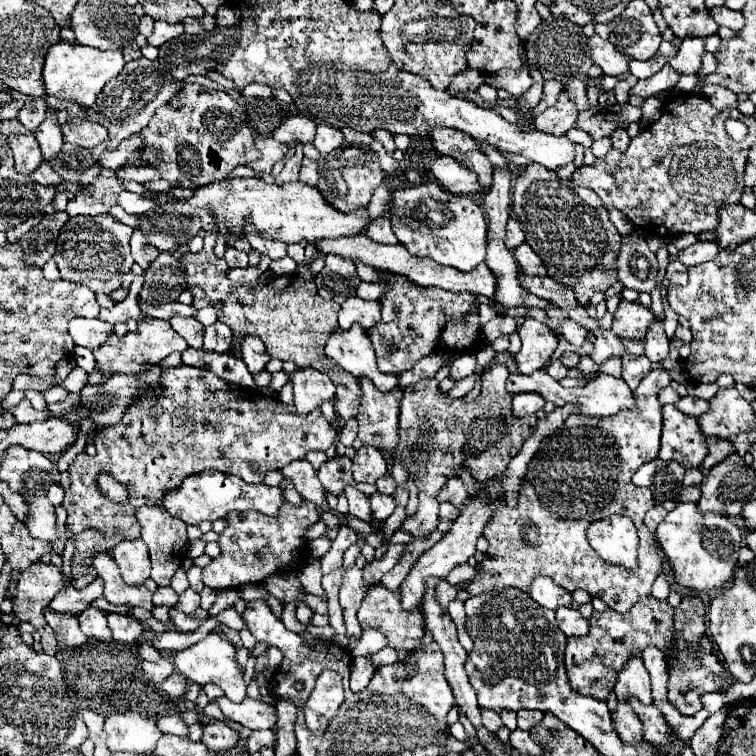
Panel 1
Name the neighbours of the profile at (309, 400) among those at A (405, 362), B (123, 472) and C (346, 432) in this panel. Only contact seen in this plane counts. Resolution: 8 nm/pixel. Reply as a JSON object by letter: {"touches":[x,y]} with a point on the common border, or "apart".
{"A":"apart","B":{"touches":[301,415]},"C":"apart"}

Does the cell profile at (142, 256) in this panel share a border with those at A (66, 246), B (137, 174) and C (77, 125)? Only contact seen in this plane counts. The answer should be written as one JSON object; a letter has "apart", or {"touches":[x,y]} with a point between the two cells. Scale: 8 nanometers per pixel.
{"A":{"touches":[129,246]},"B":"apart","C":"apart"}

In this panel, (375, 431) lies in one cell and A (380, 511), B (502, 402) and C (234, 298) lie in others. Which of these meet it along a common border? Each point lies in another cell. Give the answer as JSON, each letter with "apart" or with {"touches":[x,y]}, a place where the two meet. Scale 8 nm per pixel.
{"A":"apart","B":{"touches":[397,422]},"C":{"touches":[360,396]}}

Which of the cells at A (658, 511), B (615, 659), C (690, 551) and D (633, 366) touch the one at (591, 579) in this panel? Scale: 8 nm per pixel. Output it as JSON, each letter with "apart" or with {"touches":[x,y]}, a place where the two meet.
{"A":{"touches":[643,521]},"B":{"touches":[630,608]},"C":{"touches":[659,546]},"D":{"touches":[641,379]}}

